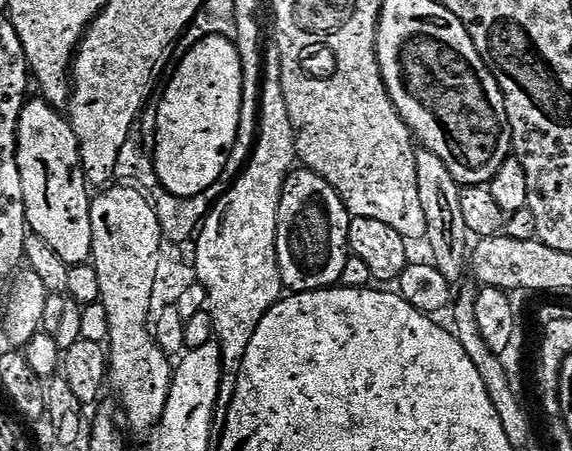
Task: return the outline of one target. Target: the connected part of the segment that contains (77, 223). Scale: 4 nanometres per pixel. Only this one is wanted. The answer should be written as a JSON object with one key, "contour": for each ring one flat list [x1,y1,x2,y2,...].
{"contour":[[43,99,29,100,20,112,16,128,16,162,22,175,22,195,26,207,26,219,31,232,37,233,69,267,77,267,92,259,92,197,90,186,84,175,84,165,80,162,80,141,72,130,71,120,64,117,59,108]]}

